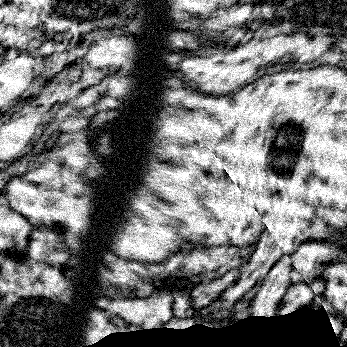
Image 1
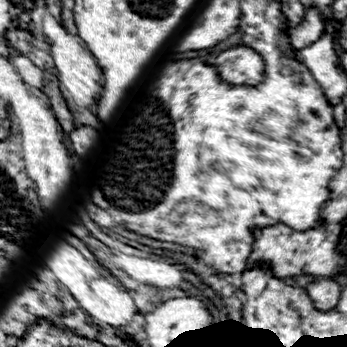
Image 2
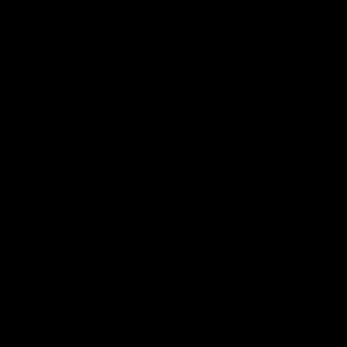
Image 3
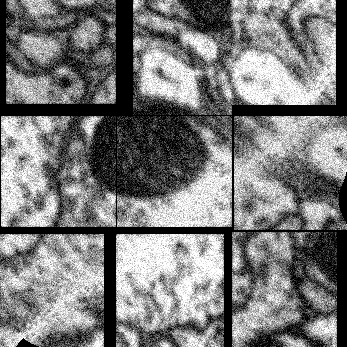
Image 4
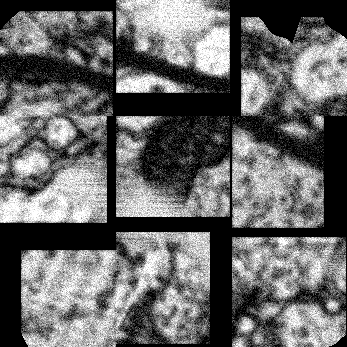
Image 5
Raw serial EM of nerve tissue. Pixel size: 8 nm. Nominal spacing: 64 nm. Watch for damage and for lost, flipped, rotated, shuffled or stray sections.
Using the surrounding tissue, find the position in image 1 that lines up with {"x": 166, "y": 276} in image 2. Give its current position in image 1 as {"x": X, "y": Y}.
{"x": 8, "y": 149}

